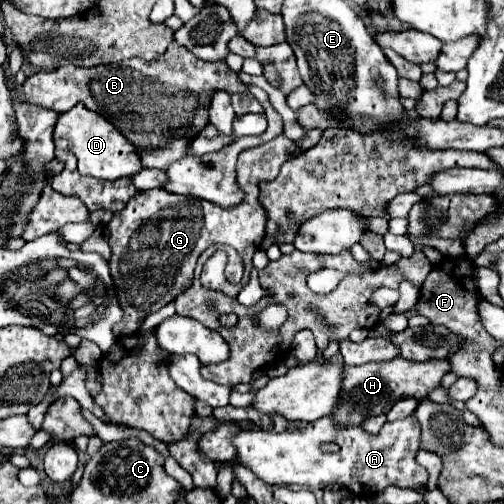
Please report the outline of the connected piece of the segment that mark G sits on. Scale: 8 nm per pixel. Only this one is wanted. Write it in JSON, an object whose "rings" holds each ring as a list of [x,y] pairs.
{"rings":[[[280,135],[260,147],[244,149],[238,155],[236,181],[244,193],[242,203],[222,209],[214,203],[196,197],[174,195],[164,189],[150,189],[136,193],[122,211],[118,211],[108,223],[110,229],[110,275],[114,281],[118,303],[124,311],[120,323],[114,325],[116,337],[134,335],[140,321],[166,303],[172,303],[182,291],[186,291],[194,277],[198,257],[214,243],[232,243],[244,261],[244,269],[252,269],[252,255],[266,237],[266,211],[258,203],[260,183],[278,177],[282,163],[294,151],[294,141]]]}

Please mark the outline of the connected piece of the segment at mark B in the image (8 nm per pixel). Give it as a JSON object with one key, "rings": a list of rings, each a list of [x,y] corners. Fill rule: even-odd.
{"rings":[[[172,41],[168,45],[168,51],[152,63],[146,63],[144,59],[132,57],[130,61],[96,65],[96,67],[66,65],[66,67],[58,67],[54,71],[34,73],[22,85],[22,93],[24,93],[26,103],[38,105],[38,107],[44,107],[44,109],[52,109],[56,113],[66,113],[68,109],[72,109],[76,103],[82,101],[86,105],[86,109],[104,115],[136,147],[142,165],[156,167],[156,169],[162,169],[162,171],[172,161],[182,159],[188,153],[192,139],[202,129],[206,129],[206,125],[208,125],[208,101],[212,101],[216,91],[226,91],[230,95],[246,93],[248,85],[244,85],[240,81],[238,73],[234,73],[226,65],[226,61],[202,61],[192,51],[188,51],[186,47],[178,45],[176,41]]]}

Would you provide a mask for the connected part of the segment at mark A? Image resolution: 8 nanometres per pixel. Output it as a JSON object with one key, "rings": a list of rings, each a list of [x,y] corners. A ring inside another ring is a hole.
{"rings":[[[322,417],[296,431],[238,431],[232,443],[238,451],[236,461],[248,467],[260,481],[268,485],[324,487],[328,483],[338,483],[352,495],[364,497],[380,493],[388,485],[410,489],[418,485],[424,487],[428,479],[426,469],[418,467],[414,459],[420,447],[420,427],[414,417],[388,421],[378,435],[368,435],[362,427],[348,427],[346,431],[338,431],[330,417]],[[322,443],[336,443],[340,451],[324,453],[320,449]]]}

